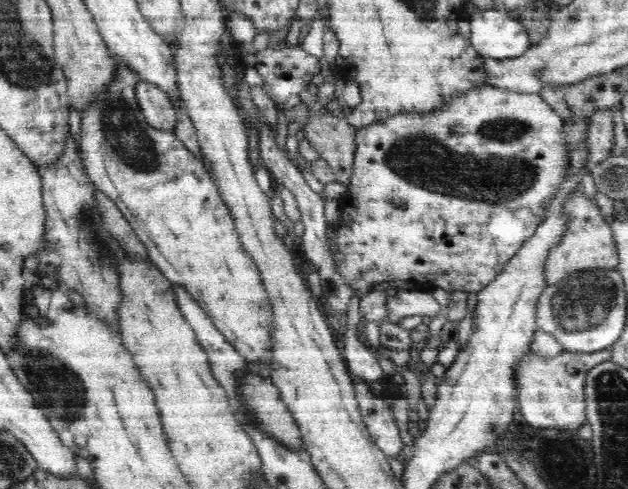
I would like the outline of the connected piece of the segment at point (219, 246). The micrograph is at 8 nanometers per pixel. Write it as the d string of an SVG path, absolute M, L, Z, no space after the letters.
M116 59L116 64L113 67L113 77L108 86L104 90L100 90L92 100L83 108L81 115L82 124L80 128L80 144L78 150L81 153L81 162L84 164L87 178L90 183L94 184L96 190L102 191L111 202L114 202L118 210L122 211L122 216L126 222L130 223L130 227L134 229L136 235L143 246L146 247L149 261L152 262L159 271L172 283L182 285L183 290L191 294L192 299L204 309L204 312L210 317L210 320L215 324L215 327L226 337L226 340L233 345L237 351L245 356L245 364L268 364L272 365L272 342L271 329L274 324L274 315L271 314L271 304L268 303L266 291L263 290L262 279L259 278L258 268L252 262L250 255L242 248L242 243L239 242L238 231L234 228L234 219L230 218L230 211L227 210L226 205L222 204L219 199L218 188L214 186L214 181L206 172L202 162L198 160L190 150L188 150L184 143L173 133L173 131L162 132L153 126L150 126L142 114L141 107L138 104L137 98L137 84L141 82L140 75L129 62Z

